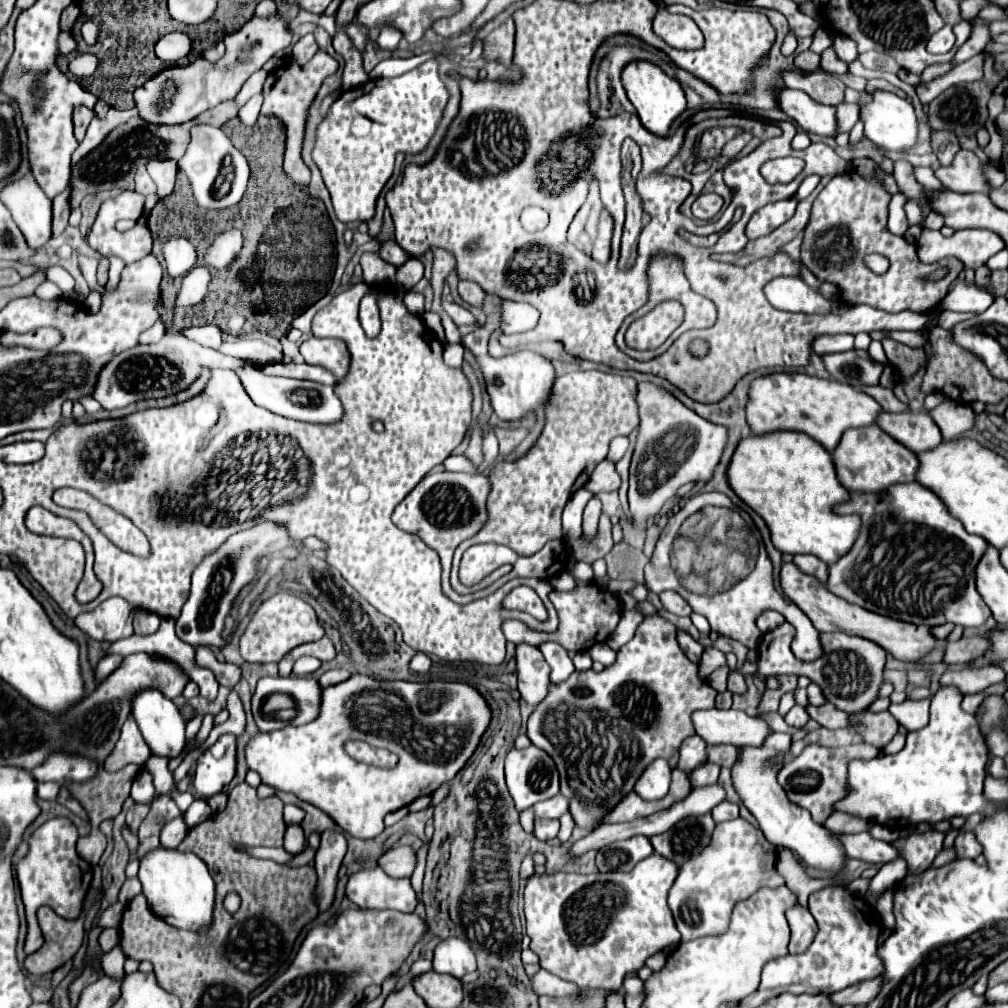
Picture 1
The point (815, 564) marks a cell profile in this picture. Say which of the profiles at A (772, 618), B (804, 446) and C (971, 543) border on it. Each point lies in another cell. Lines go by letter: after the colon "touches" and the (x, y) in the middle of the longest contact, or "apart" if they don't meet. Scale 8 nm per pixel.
A: apart
B: touches (813, 555)
C: touches (827, 574)

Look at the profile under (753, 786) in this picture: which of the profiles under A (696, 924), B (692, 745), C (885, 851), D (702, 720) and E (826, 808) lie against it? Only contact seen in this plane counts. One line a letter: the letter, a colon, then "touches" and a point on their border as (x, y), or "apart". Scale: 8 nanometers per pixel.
A: touches (766, 837)
B: apart
C: touches (840, 845)
D: touches (756, 745)
E: touches (792, 801)

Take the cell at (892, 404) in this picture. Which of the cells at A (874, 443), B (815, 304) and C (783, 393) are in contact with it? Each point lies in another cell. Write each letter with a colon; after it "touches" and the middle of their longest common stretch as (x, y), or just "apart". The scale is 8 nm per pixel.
A: apart
B: apart
C: touches (872, 397)

